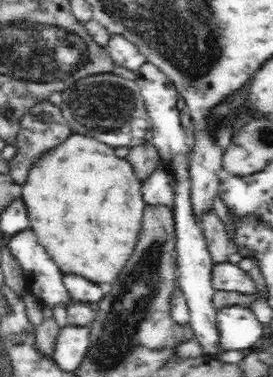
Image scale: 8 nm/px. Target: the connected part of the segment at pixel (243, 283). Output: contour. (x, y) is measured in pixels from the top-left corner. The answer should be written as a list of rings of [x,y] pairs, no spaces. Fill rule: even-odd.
[[[220,262],[211,266],[211,285],[216,291],[253,293],[256,284],[248,272],[243,272],[236,264]]]

